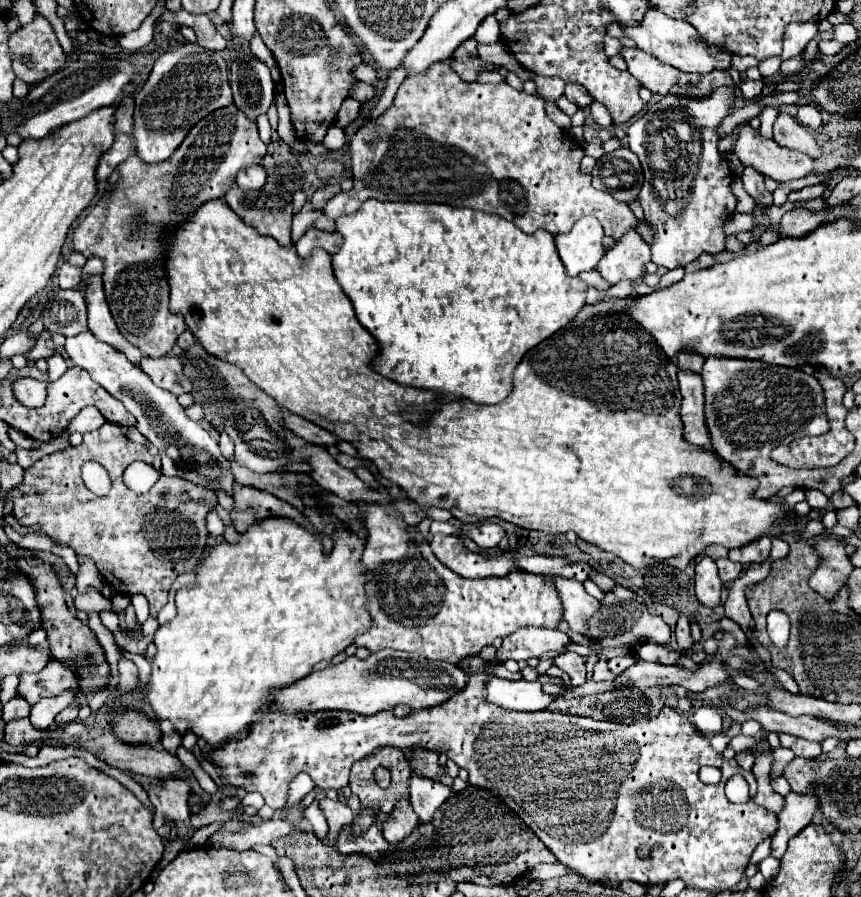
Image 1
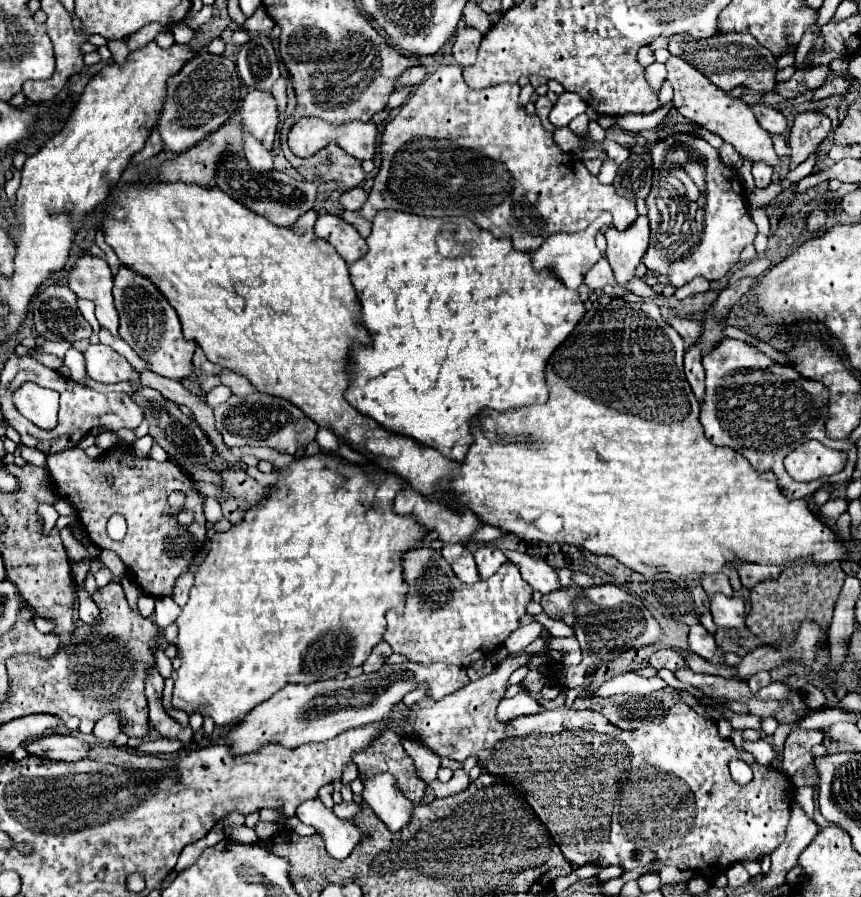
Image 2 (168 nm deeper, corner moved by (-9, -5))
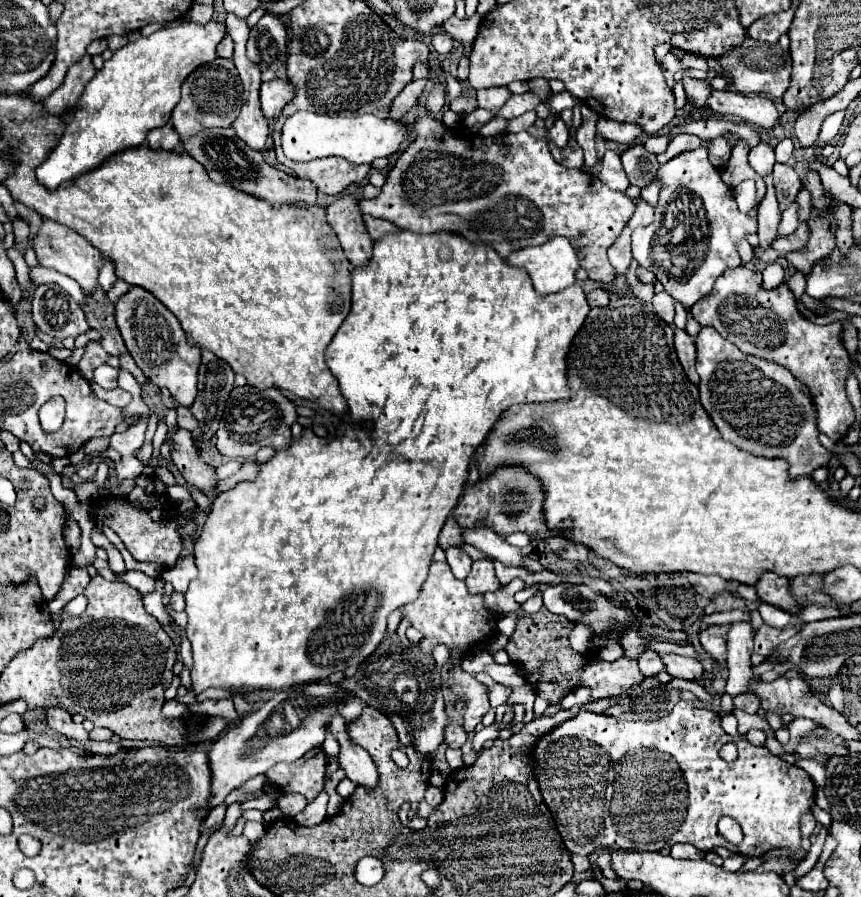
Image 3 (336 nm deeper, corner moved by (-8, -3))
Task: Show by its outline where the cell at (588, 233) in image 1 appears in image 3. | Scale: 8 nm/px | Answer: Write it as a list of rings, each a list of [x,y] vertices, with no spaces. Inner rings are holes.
[[[555,237],[555,239],[551,239],[551,241],[547,241],[545,245],[539,245],[539,247],[525,247],[525,249],[513,251],[505,259],[505,263],[511,265],[511,267],[525,269],[529,273],[531,281],[533,281],[535,291],[545,295],[545,293],[563,291],[563,289],[567,289],[575,283],[575,271],[579,269],[579,255],[577,255],[577,249],[569,243],[569,239]]]

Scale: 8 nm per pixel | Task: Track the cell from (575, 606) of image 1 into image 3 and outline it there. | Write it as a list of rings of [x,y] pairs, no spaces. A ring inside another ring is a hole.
[[[477,527],[477,529],[463,531],[463,539],[465,539],[465,543],[481,549],[483,553],[491,555],[493,559],[501,561],[503,565],[521,567],[521,561],[523,561],[521,551],[517,547],[511,547],[509,543],[505,543],[501,537],[493,535],[493,531],[489,531],[487,527]]]

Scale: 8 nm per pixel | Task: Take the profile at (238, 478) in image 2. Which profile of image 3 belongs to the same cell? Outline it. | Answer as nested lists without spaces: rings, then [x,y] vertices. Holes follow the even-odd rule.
[[[177,427],[171,435],[171,459],[177,465],[177,469],[181,471],[181,475],[195,485],[197,489],[201,489],[205,495],[209,495],[209,491],[215,489],[217,477],[215,477],[215,469],[211,469],[209,465],[203,463],[201,455],[197,455],[197,449],[193,447],[193,439],[191,433],[187,429]]]

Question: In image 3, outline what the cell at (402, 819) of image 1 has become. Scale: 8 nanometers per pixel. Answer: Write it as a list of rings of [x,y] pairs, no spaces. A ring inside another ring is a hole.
[[[347,731],[337,733],[335,739],[339,741],[339,747],[341,747],[339,757],[337,757],[337,763],[347,773],[347,777],[355,785],[377,787],[377,767],[375,767],[373,759],[369,757],[369,753],[363,751],[357,743],[353,743],[349,739],[349,733]]]

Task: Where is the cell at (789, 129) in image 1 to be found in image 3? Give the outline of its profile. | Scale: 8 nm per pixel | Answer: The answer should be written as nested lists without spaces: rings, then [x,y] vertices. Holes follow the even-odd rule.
[[[713,89],[705,105],[717,115],[735,115],[735,117],[741,117],[743,121],[749,121],[765,129],[771,129],[779,119],[775,103],[763,95],[749,97],[739,91],[729,91],[729,89],[715,91]]]

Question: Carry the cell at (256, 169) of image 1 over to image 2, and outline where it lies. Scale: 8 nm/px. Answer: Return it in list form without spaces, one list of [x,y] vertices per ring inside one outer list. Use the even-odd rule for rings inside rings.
[[[246,141],[246,161],[250,165],[252,171],[258,171],[258,173],[268,173],[272,171],[272,155],[270,151],[262,149],[262,145],[258,145],[258,141]]]

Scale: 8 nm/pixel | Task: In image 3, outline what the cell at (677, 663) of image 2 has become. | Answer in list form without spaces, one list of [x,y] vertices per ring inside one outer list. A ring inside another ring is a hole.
[[[643,651],[639,655],[639,671],[643,677],[655,677],[663,669],[665,665],[661,663],[661,657],[655,651]]]

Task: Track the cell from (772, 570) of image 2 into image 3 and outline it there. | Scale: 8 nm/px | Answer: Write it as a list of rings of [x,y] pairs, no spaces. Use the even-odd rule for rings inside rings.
[[[765,573],[765,575],[761,575],[755,589],[757,589],[759,599],[773,605],[773,607],[779,607],[779,609],[793,613],[793,615],[799,615],[803,611],[803,607],[791,595],[787,577],[781,577],[777,573]]]

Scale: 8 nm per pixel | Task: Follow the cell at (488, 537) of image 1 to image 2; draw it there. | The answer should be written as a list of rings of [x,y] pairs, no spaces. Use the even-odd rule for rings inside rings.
[[[494,543],[482,545],[482,547],[474,553],[474,559],[476,559],[476,565],[478,565],[478,571],[480,571],[480,577],[482,577],[482,579],[488,579],[490,575],[494,575],[494,571],[496,571],[502,563],[508,561],[506,555],[504,555],[504,551],[502,551],[498,545],[494,545]]]

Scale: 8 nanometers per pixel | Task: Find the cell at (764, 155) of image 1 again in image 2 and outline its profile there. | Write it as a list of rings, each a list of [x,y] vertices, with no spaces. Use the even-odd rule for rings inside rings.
[[[680,57],[668,59],[668,83],[674,89],[674,107],[692,123],[698,123],[700,127],[720,135],[726,143],[734,145],[734,149],[742,155],[742,159],[748,159],[750,163],[766,163],[774,169],[782,167],[782,159],[774,153],[770,133],[766,133],[754,113],[752,107],[742,97],[730,97],[728,91],[722,91],[720,87],[712,85],[710,79],[706,79],[698,69],[694,69],[690,63],[682,61]]]

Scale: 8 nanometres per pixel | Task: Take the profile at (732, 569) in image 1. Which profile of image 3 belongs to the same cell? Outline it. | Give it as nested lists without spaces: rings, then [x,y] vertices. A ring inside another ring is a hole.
[[[689,573],[687,575],[687,581],[695,587],[695,591],[703,597],[713,597],[721,591],[727,589],[727,581],[717,577],[717,575],[699,575],[699,573]]]

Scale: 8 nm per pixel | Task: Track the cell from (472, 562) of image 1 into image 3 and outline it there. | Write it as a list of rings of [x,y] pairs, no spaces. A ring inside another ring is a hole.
[[[449,547],[447,551],[447,563],[451,567],[451,571],[457,575],[457,579],[465,579],[471,571],[471,557],[467,553],[463,553],[459,547]]]

